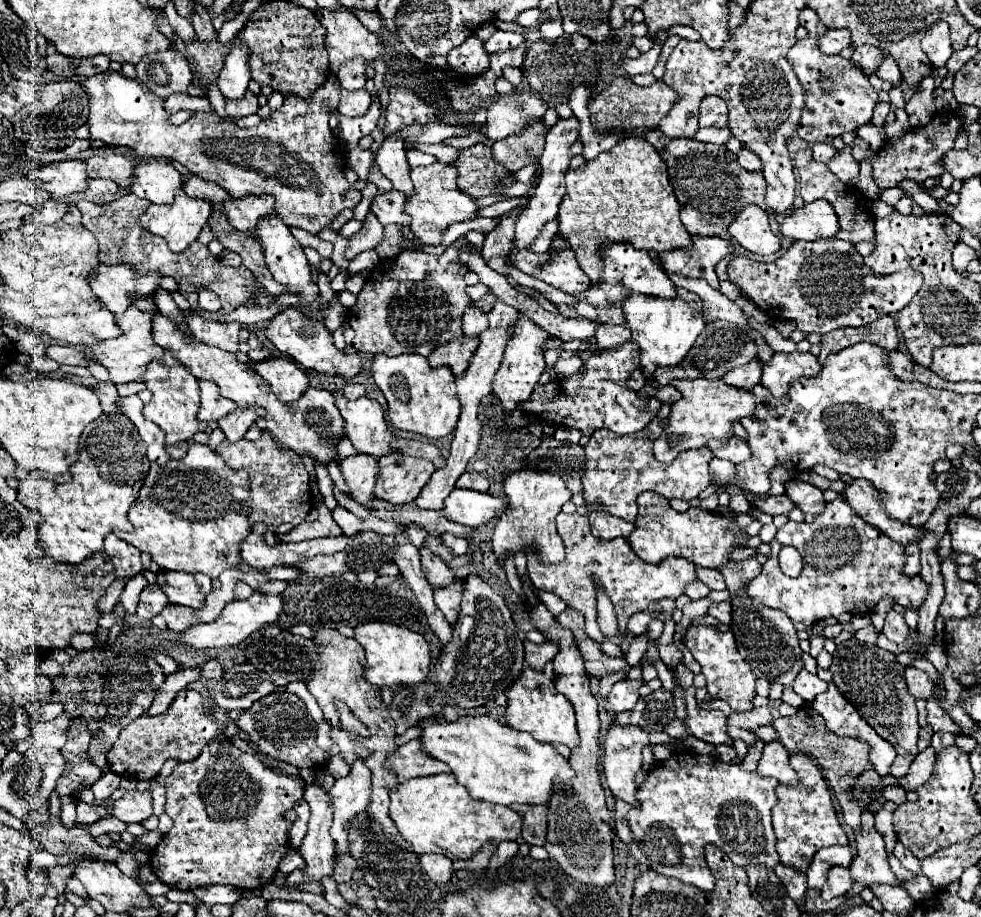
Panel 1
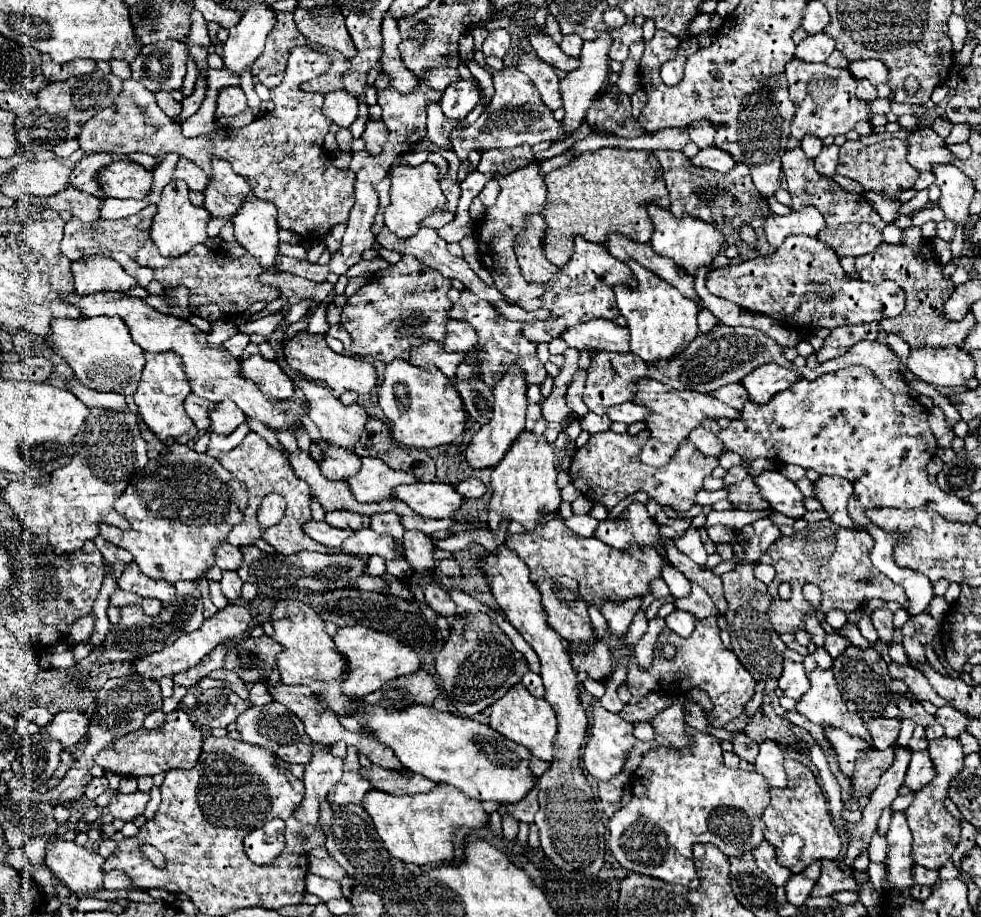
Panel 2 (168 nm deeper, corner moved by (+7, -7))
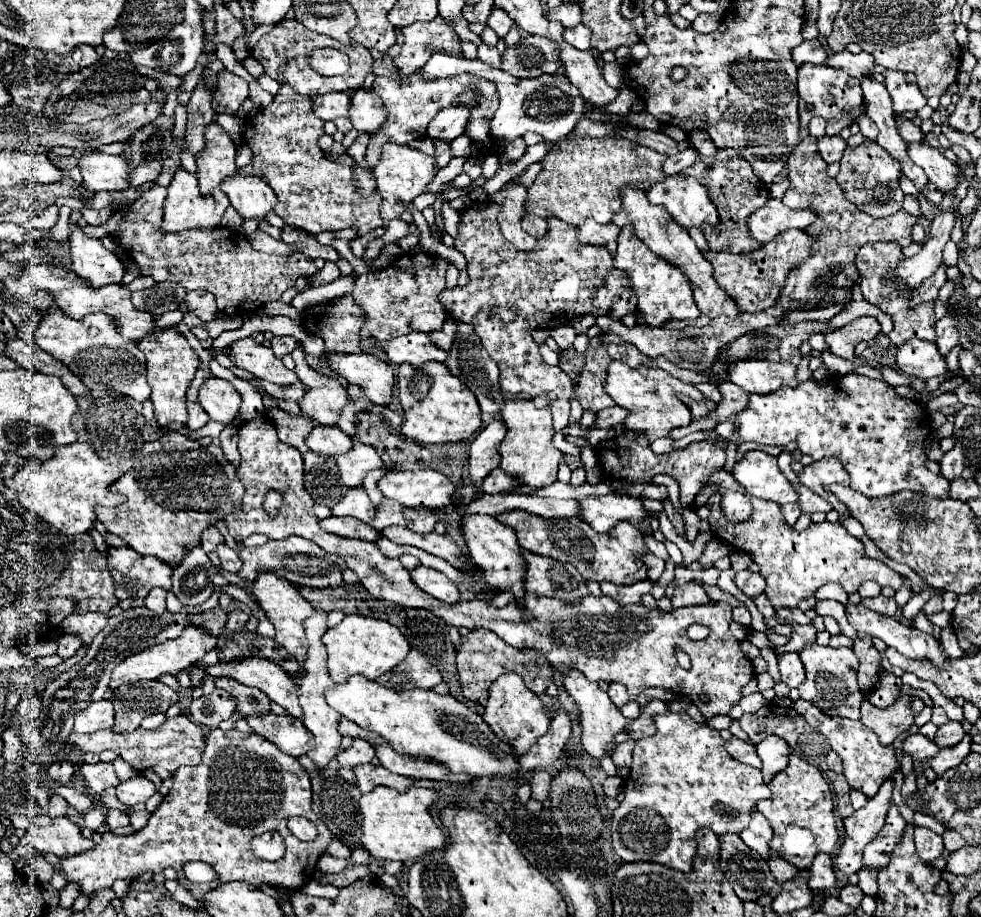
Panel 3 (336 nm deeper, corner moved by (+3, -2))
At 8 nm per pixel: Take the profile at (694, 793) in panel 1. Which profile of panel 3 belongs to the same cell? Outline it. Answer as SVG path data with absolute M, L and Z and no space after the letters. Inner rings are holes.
M686 712L662 714L654 718L656 734L642 738L634 746L634 762L624 786L624 800L612 812L612 846L624 862L656 862L666 868L690 872L694 860L694 836L698 828L710 828L716 834L740 834L750 824L750 812L756 802L770 798L770 788L762 780L762 772L734 760L724 750L720 732L694 722Z

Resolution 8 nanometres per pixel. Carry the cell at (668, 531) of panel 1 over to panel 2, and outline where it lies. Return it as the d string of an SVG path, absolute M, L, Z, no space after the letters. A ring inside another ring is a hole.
M632 503L620 517L600 521L594 537L618 549L626 549L630 543L650 547L656 541L662 541L658 529L654 519L646 513L646 507L642 503Z

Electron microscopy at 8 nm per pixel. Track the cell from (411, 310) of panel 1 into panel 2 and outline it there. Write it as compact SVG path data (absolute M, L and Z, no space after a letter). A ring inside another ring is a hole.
M404 255L400 263L388 267L386 271L374 273L372 279L358 289L352 297L348 297L348 303L344 305L340 325L352 335L352 355L362 359L380 359L384 363L390 363L394 359L408 359L410 347L426 341L442 341L446 335L446 323L448 323L448 291L452 289L452 281L448 277L442 277L436 269L426 267L412 255Z

